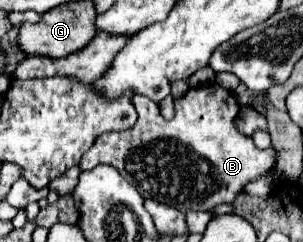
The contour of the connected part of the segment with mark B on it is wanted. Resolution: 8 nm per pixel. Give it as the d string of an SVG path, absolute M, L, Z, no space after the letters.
M219 84L191 88L185 96L175 98L175 116L171 120L165 120L159 114L157 104L153 104L145 96L139 96L139 94L133 96L133 104L139 114L135 126L129 130L123 130L123 132L101 134L95 140L95 144L91 146L91 150L85 152L79 166L81 166L81 170L93 170L99 164L109 164L109 166L117 168L119 174L129 184L133 184L141 192L143 198L157 200L161 204L177 208L183 214L193 212L193 210L209 212L217 204L223 204L223 202L231 204L237 198L237 194L243 192L245 184L269 174L279 160L279 154L273 146L267 150L261 150L255 146L251 136L245 136L237 130L237 126L235 126L235 116L239 114L237 98L233 92L225 90Z

